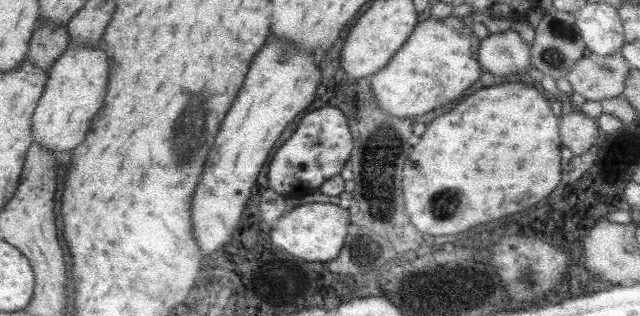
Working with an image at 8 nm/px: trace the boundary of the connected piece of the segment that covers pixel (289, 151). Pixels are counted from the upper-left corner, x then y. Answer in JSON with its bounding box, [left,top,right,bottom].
[268,106,355,194]

